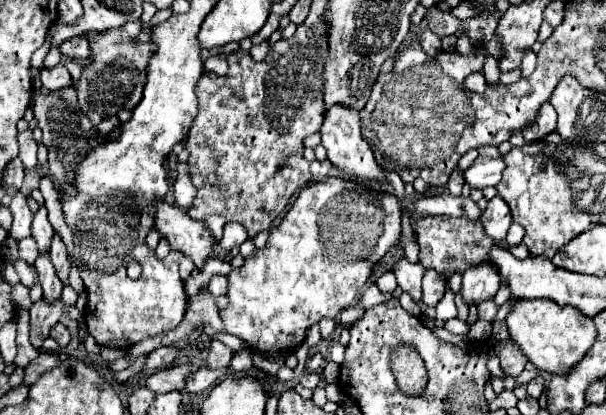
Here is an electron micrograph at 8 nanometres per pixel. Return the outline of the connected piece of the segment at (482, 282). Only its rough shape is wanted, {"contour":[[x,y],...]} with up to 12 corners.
{"contour":[[487,259],[463,273],[465,303],[497,293],[499,269]]}

